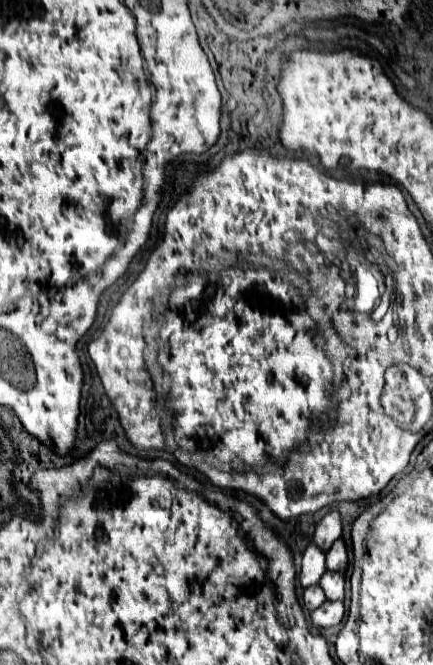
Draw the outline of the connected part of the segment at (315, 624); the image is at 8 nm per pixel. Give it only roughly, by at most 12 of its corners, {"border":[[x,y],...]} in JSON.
{"border":[[325,601],[311,613],[311,629],[337,627],[343,619],[341,601]]}

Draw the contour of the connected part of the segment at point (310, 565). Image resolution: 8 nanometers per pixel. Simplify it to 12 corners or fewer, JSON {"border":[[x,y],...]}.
{"border":[[311,543],[303,553],[301,587],[317,585],[325,573],[325,553]]}

